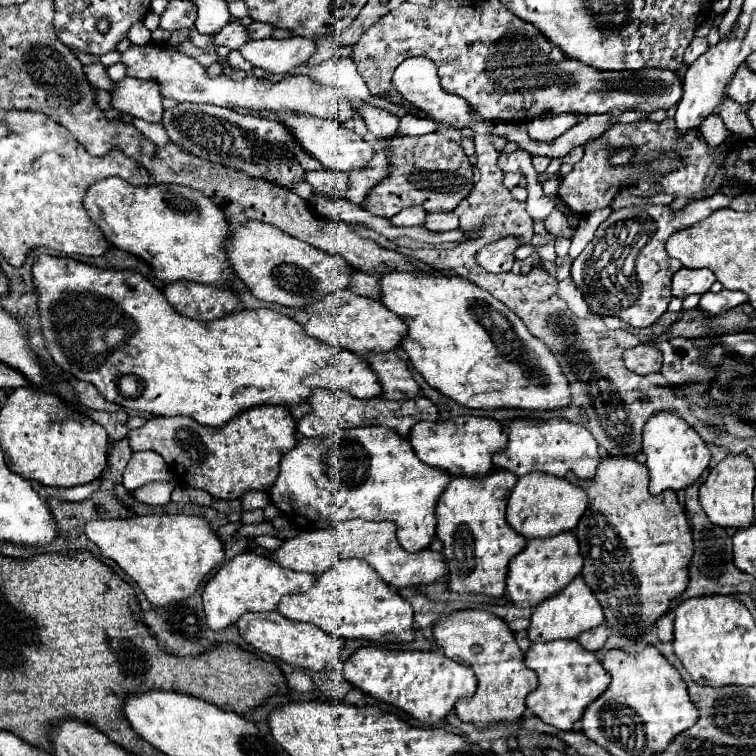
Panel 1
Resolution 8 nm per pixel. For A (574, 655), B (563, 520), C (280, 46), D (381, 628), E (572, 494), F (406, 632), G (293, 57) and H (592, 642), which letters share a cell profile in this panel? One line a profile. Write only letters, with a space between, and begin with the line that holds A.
A
B E
C G
D F
H

